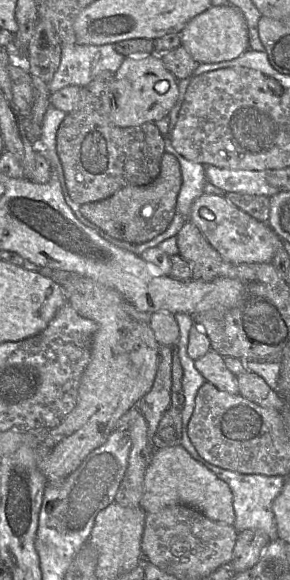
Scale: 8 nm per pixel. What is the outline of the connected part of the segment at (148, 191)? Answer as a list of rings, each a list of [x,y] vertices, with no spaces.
[[[165,152],[159,176],[149,185],[126,186],[107,199],[82,204],[80,212],[112,238],[141,244],[166,231],[177,213],[177,199],[182,186],[181,167],[176,157]]]

